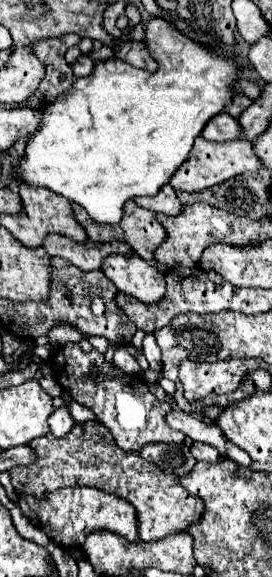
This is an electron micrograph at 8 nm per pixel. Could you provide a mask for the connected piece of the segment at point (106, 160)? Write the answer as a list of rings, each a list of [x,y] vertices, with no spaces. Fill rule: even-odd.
[[[150,18],[144,24],[144,44],[150,50],[152,58],[158,62],[158,70],[154,74],[140,70],[140,68],[132,68],[128,62],[120,60],[120,58],[108,58],[108,60],[98,60],[94,62],[94,70],[92,74],[88,74],[86,78],[78,78],[72,88],[68,92],[64,92],[56,102],[52,102],[48,108],[44,108],[42,114],[42,126],[40,130],[28,140],[26,144],[26,156],[20,160],[18,164],[18,176],[22,182],[28,182],[32,186],[46,186],[52,192],[80,204],[92,220],[96,222],[110,222],[116,224],[122,218],[122,206],[126,200],[130,198],[138,198],[138,196],[156,196],[156,192],[170,182],[170,178],[174,176],[174,172],[180,168],[180,164],[184,164],[184,160],[188,160],[190,152],[192,152],[192,144],[196,140],[196,136],[200,136],[200,132],[204,130],[204,126],[208,124],[210,118],[214,118],[216,114],[224,112],[226,106],[232,104],[232,98],[236,96],[234,86],[238,84],[238,74],[240,74],[240,64],[236,62],[234,56],[220,56],[216,52],[210,52],[208,48],[204,48],[202,44],[196,44],[196,40],[192,40],[190,36],[184,36],[180,30],[172,28],[170,22],[166,22],[164,18]]]

